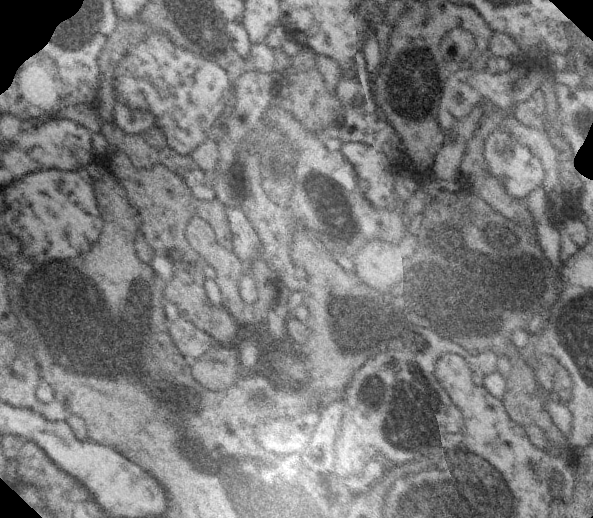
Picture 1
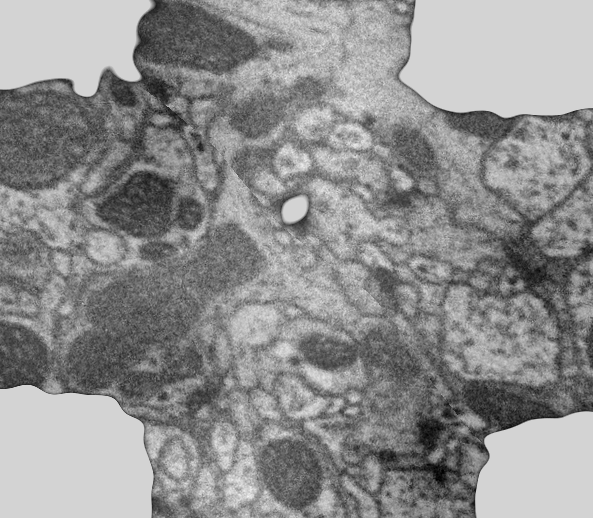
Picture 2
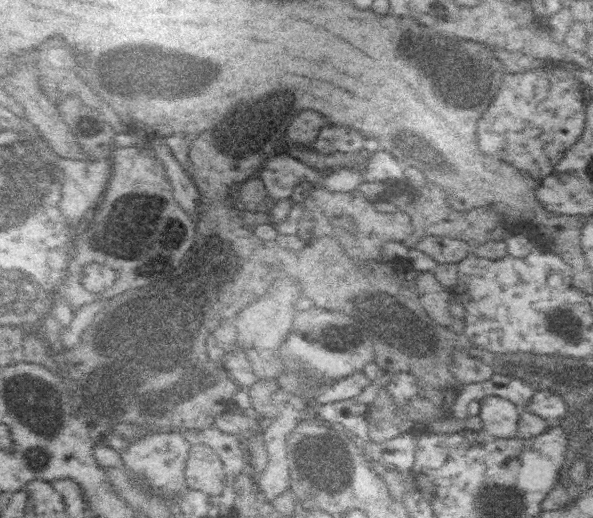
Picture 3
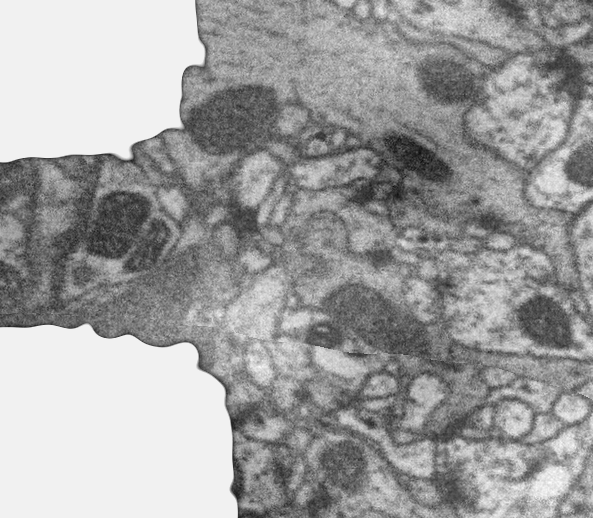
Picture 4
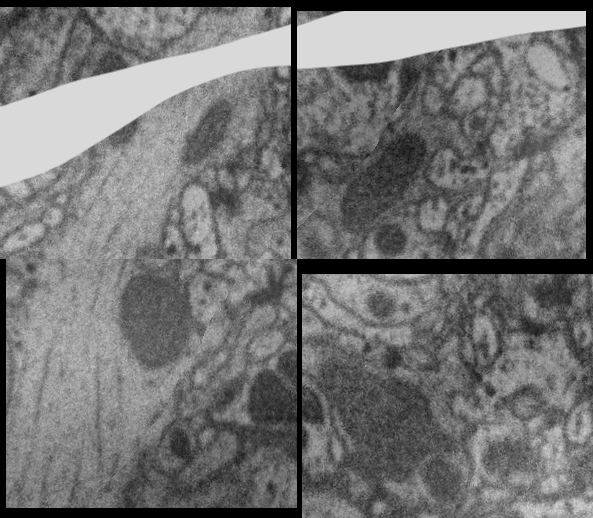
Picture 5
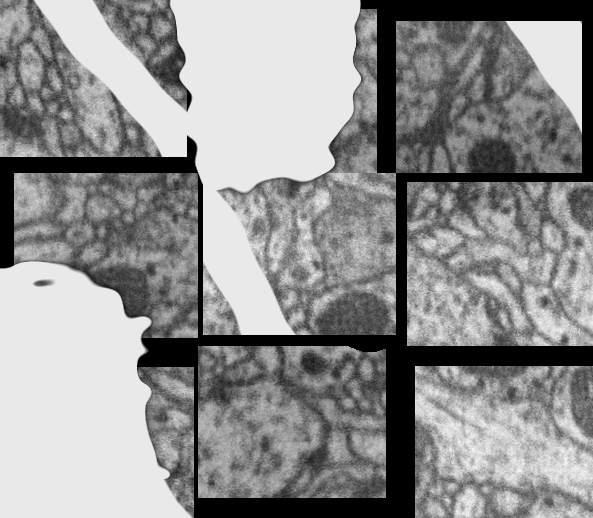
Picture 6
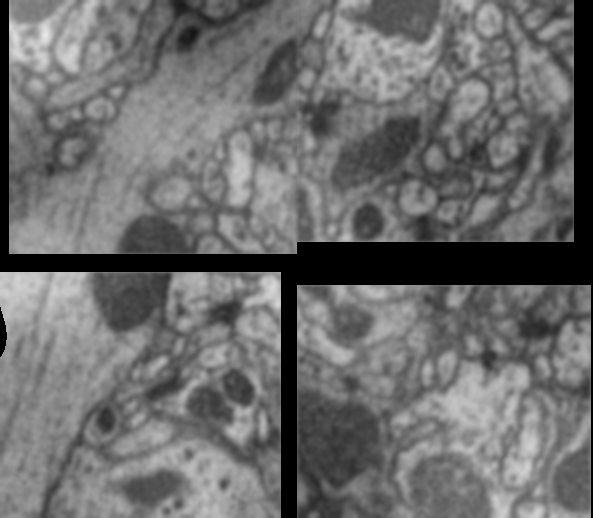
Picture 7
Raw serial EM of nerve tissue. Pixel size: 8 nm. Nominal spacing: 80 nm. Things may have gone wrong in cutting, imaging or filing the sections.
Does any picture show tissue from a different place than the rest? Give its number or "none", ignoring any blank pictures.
6

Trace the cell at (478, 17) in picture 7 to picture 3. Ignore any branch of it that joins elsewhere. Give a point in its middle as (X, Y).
(549, 405)

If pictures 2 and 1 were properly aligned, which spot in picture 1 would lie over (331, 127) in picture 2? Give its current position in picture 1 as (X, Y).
(199, 355)

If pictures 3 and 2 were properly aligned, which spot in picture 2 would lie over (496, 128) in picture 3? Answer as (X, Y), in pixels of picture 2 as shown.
(508, 159)

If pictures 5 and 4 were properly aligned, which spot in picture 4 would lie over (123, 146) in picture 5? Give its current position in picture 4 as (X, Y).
(429, 84)

